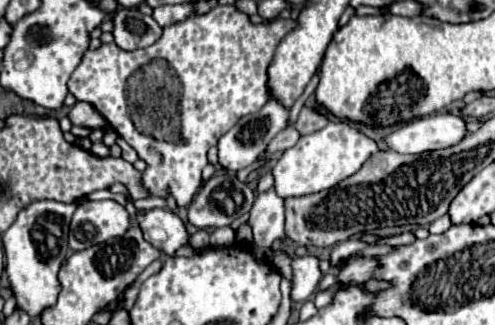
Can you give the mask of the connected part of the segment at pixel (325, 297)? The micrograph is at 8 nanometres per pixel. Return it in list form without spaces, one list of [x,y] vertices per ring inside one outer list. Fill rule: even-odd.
[[[334,284],[330,290],[324,290],[324,292],[318,292],[316,296],[314,296],[314,304],[316,304],[316,308],[324,308],[324,306],[328,306],[330,302],[332,302],[332,296],[334,296],[334,290],[338,288],[338,284]]]

